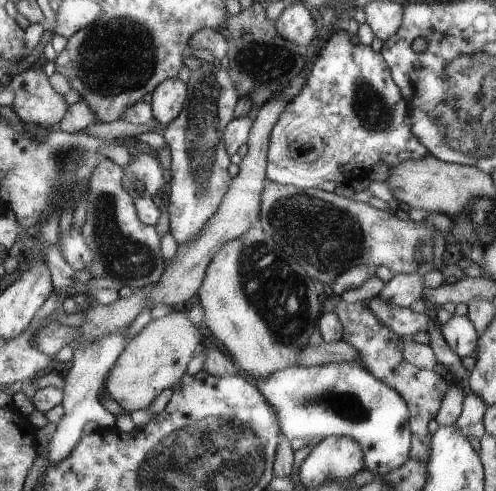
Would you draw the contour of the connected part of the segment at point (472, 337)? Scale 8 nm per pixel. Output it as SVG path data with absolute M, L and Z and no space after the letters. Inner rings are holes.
M455 315L444 326L441 326L442 338L446 340L446 344L450 350L458 356L458 358L474 356L478 348L478 334L472 326L472 322L468 317Z

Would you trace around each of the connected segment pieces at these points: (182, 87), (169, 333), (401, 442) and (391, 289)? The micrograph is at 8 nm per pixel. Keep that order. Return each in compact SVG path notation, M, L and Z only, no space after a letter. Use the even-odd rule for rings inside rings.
M178 78L164 81L155 89L150 98L155 120L160 124L170 124L186 108L186 84Z
M183 308L168 316L152 319L132 337L130 344L120 354L114 368L107 374L104 388L126 412L148 408L160 392L173 389L183 380L190 359L204 343L204 331L203 327L197 327L191 321Z
M341 362L276 370L270 378L254 381L279 415L279 426L289 440L298 438L354 438L364 448L367 469L388 474L411 460L414 436L407 401L361 362Z
M421 273L413 275L394 275L379 292L378 298L390 302L394 306L409 307L422 299L422 290L425 288L421 281Z

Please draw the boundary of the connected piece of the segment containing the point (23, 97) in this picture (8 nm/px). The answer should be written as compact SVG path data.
M26 68L11 85L15 92L12 105L21 122L32 128L58 127L69 104L63 94L54 91L48 76L40 68Z

